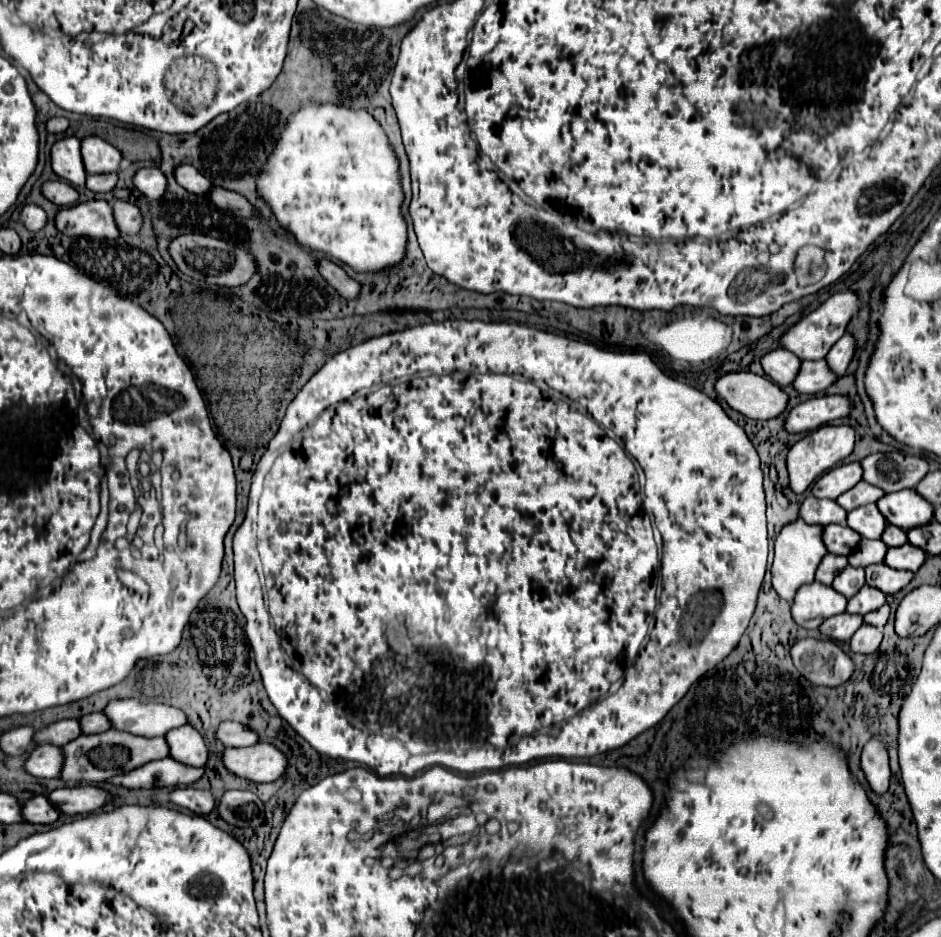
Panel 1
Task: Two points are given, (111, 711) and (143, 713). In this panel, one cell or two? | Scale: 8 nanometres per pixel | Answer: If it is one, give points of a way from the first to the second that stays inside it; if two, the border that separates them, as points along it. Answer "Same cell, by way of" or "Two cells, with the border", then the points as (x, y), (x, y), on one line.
Same cell, by way of (127, 713)

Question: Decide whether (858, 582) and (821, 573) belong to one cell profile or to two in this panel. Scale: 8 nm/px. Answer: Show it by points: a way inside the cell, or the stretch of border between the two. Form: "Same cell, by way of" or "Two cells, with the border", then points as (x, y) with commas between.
Two cells, with the border (832, 585), (832, 582), (835, 580), (835, 577), (840, 572), (843, 572), (844, 568), (846, 568), (846, 566), (849, 563)

